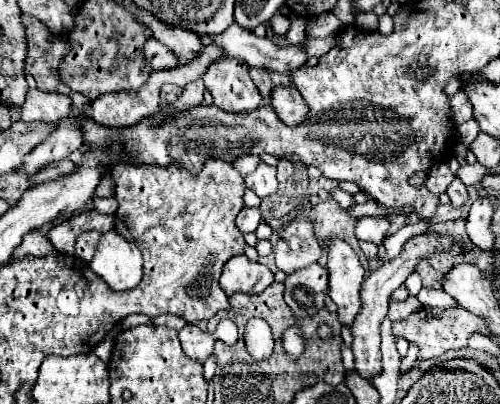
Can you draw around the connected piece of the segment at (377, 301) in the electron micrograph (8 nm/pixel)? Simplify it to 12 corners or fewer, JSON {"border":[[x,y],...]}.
{"border":[[449,235],[411,237],[395,259],[365,277],[351,325],[355,369],[371,381],[383,371],[379,325],[391,293]]}

